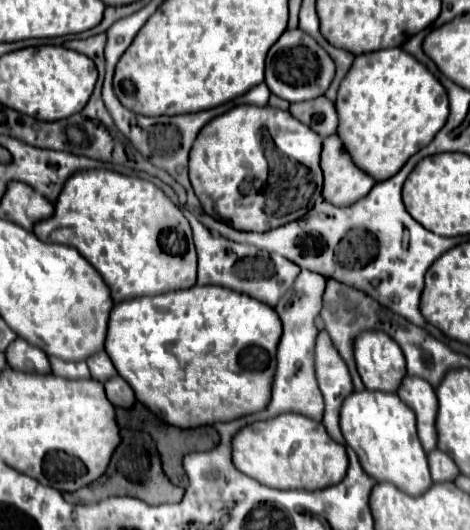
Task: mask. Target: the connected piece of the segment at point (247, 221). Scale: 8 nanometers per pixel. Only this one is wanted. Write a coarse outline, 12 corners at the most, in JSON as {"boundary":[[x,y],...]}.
{"boundary":[[238,105],[200,129],[192,189],[206,215],[268,231],[260,129],[318,171],[322,139],[288,111]]}

